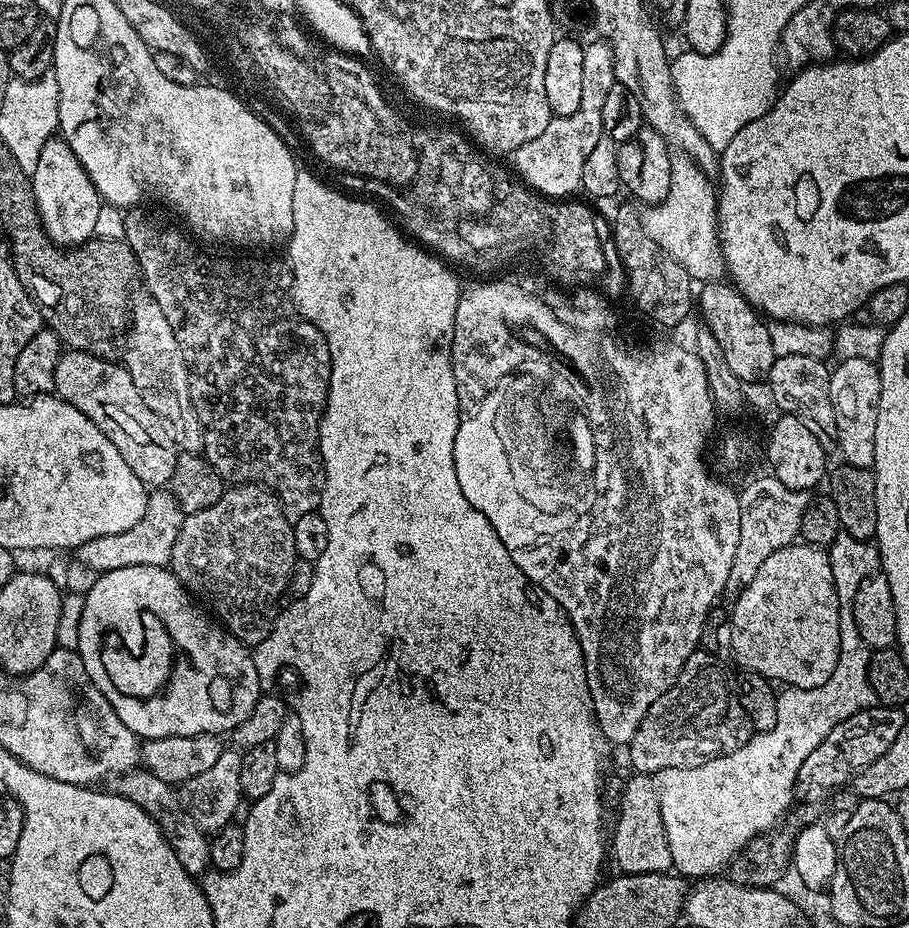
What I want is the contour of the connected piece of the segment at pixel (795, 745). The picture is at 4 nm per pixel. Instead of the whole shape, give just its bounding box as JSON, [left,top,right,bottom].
[655,530,881,878]

